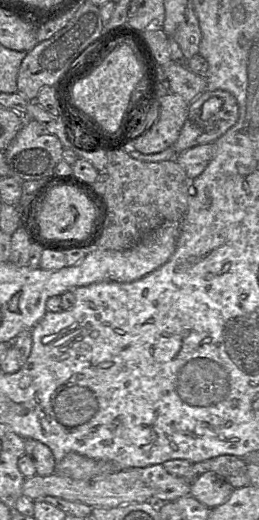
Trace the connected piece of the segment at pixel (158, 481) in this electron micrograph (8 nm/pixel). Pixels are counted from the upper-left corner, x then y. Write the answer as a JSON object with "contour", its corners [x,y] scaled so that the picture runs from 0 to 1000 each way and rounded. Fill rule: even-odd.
{"contour":[[[625,892],[544,900],[544,915],[587,940],[591,963],[602,969],[676,965],[695,956],[734,952],[737,931],[707,915],[645,908]]]}

